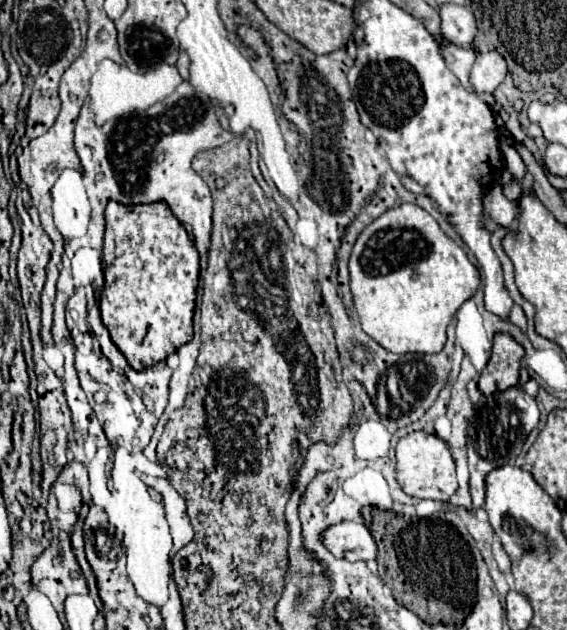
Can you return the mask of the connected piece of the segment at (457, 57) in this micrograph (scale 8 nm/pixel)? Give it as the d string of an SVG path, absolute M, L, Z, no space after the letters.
M439 40L439 44L441 44L441 52L443 52L443 58L445 58L448 68L467 91L475 92L469 81L470 71L475 61L475 52L457 48L455 44L449 44L445 40Z

